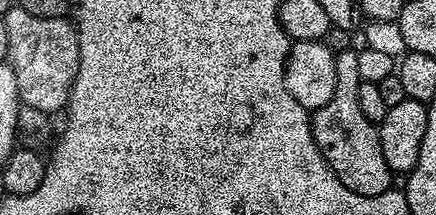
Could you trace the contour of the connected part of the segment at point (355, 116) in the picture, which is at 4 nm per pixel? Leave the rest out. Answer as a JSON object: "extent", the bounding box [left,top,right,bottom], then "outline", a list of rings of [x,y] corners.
{"extent":[311,49,394,197],"outline":[[[349,49],[336,55],[337,81],[333,96],[326,105],[311,112],[312,136],[326,157],[328,167],[334,169],[338,181],[346,185],[346,189],[354,189],[354,193],[362,193],[366,197],[374,197],[386,193],[393,186],[394,173],[390,165],[386,165],[386,157],[382,157],[382,141],[377,124],[366,121],[362,109],[358,105],[358,57],[356,51]]]}

